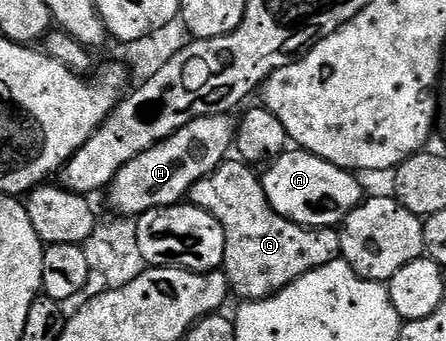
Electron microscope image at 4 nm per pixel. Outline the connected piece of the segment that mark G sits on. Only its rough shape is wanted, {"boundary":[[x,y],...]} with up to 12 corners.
{"boundary":[[225,161],[188,199],[220,221],[239,300],[339,259],[333,227],[272,209],[255,168]]}

